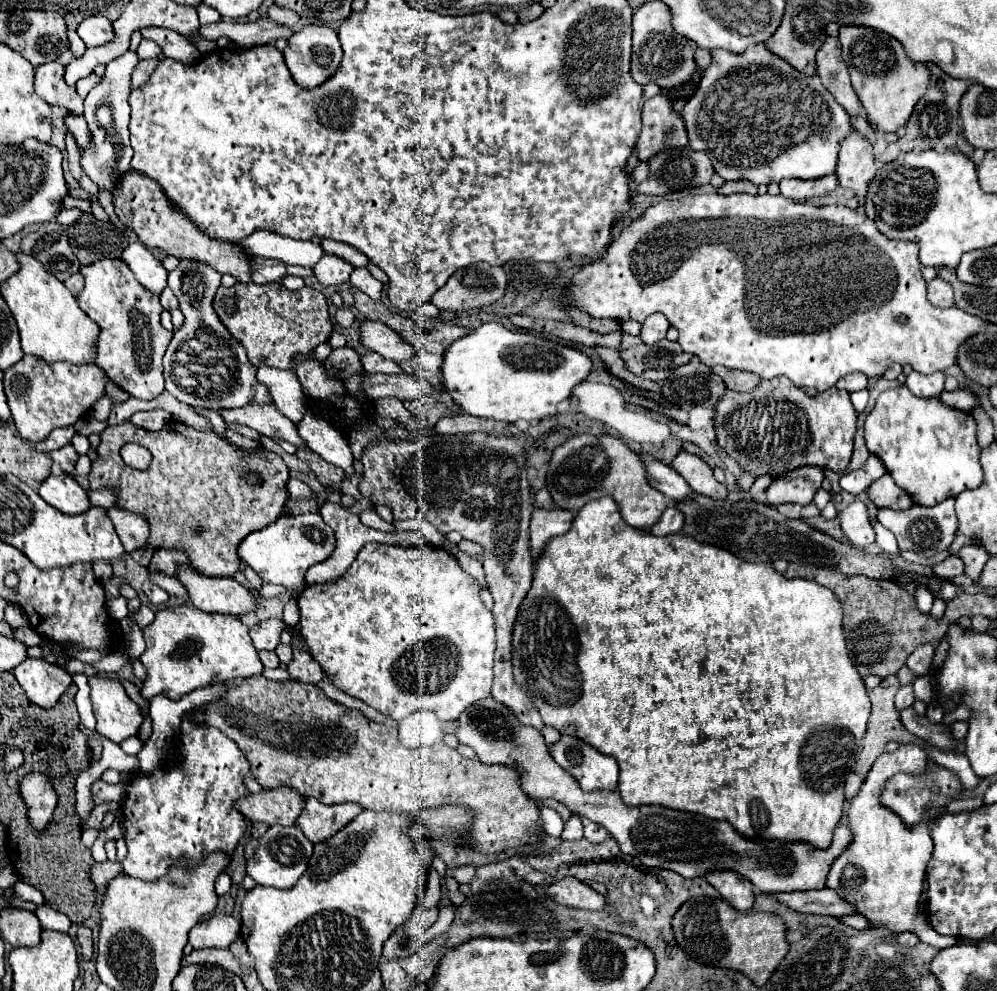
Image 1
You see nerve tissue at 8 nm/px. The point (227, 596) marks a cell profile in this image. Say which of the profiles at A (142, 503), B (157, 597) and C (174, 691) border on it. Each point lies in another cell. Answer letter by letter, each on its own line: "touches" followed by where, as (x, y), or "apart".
A: touches (207, 575)
B: apart
C: touches (212, 612)

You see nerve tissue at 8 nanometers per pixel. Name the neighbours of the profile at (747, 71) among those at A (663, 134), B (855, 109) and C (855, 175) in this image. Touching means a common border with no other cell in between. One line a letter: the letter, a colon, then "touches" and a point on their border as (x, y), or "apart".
A: touches (685, 129)
B: touches (831, 95)
C: touches (839, 151)

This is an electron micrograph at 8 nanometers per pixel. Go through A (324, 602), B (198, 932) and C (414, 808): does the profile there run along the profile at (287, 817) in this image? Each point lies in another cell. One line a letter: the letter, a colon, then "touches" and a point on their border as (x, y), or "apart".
A: apart
B: apart
C: touches (285, 787)

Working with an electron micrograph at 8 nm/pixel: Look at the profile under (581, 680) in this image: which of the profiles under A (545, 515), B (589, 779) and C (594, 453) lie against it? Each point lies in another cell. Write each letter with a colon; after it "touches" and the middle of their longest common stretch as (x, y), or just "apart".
A: touches (556, 536)
B: touches (599, 752)
C: touches (618, 509)

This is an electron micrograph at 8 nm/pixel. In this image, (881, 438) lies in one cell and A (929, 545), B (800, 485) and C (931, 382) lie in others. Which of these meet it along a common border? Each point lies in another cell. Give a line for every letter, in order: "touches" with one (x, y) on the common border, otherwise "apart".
A: touches (934, 504)
B: apart
C: touches (917, 395)

